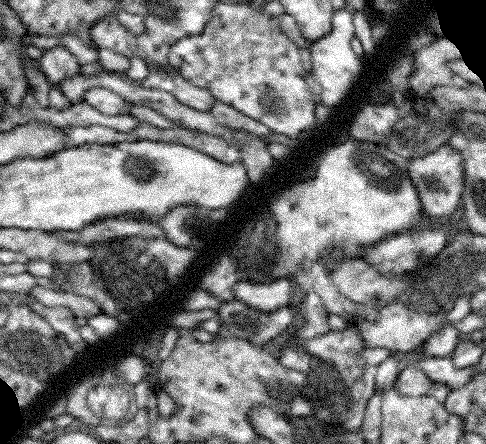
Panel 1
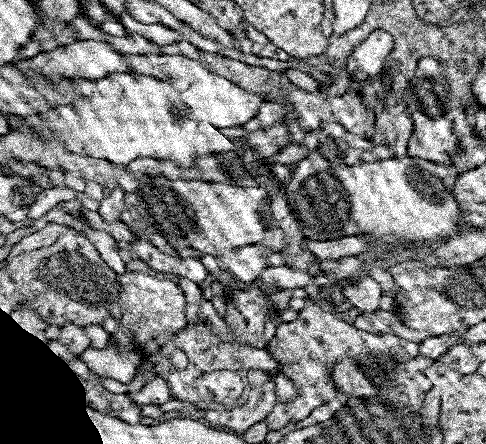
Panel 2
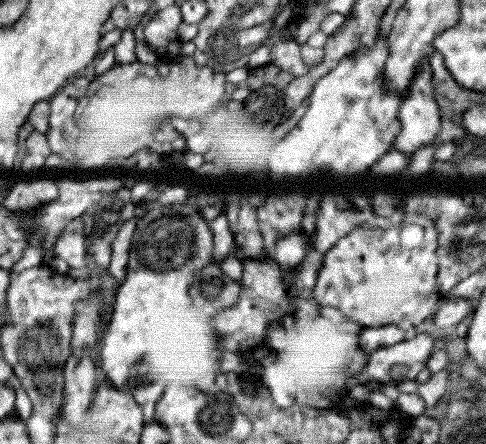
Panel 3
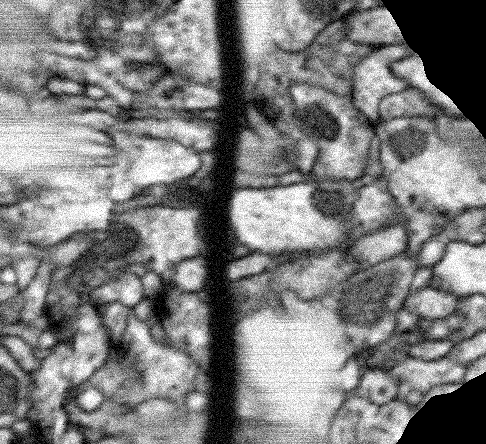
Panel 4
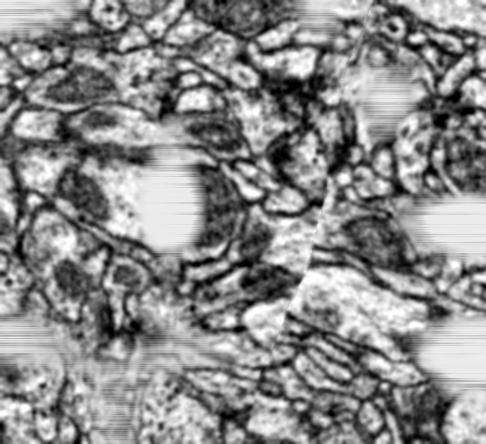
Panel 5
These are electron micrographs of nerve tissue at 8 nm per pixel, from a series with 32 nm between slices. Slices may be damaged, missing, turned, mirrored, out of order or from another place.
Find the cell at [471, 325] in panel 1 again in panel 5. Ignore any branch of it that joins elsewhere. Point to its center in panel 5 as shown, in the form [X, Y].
[60, 52]

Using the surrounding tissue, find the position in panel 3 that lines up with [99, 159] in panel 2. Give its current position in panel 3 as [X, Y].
[337, 60]

